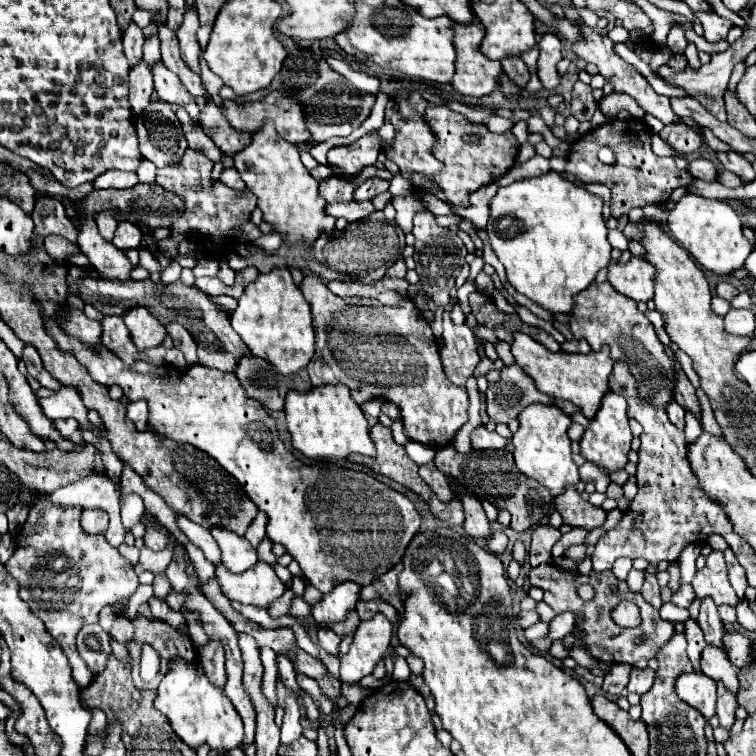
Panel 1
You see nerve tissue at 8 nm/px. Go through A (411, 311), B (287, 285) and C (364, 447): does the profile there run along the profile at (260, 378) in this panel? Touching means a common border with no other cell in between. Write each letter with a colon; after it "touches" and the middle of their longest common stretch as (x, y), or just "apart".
A: touches (309, 377)
B: touches (274, 367)
C: touches (294, 390)

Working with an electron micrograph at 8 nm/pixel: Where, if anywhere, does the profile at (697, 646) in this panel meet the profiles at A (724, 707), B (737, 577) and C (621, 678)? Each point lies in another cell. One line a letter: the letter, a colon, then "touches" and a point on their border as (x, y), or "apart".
A: apart
B: apart
C: apart

